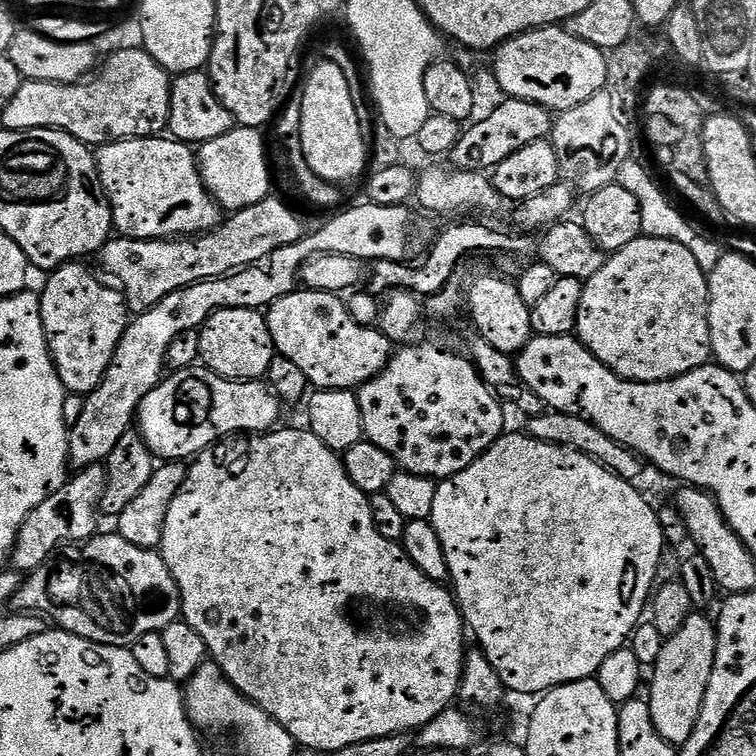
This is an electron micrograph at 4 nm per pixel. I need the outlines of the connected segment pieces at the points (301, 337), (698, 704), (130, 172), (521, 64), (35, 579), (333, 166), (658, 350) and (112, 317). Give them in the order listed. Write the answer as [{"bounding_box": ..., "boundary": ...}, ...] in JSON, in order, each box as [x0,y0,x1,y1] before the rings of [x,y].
[{"bounding_box":[266,288,394,390],"boundary":[[[300,288],[268,305],[266,315],[270,326],[270,338],[277,353],[294,362],[306,376],[309,385],[318,390],[359,388],[385,368],[394,351],[394,345],[387,335],[375,327],[353,320],[347,303],[337,293]]]},{"bounding_box":[646,614,716,746],"boundary":[[[694,614],[686,618],[682,630],[665,639],[662,654],[658,654],[658,662],[651,669],[652,693],[647,693],[646,699],[658,734],[673,746],[685,744],[696,728],[715,657],[716,626],[711,615]]]},{"bounding_box":[95,136,222,240],"boundary":[[[144,136],[140,140],[115,140],[113,144],[99,145],[95,153],[100,181],[112,207],[112,223],[120,236],[129,236],[132,240],[187,238],[211,232],[222,219],[220,205],[213,200],[200,177],[197,153],[175,138],[164,139]]]},{"bounding_box":[495,26,608,114],"boundary":[[[560,26],[533,28],[495,49],[496,80],[505,97],[542,105],[559,114],[605,91],[608,58],[601,49],[582,42]]]},{"bounding_box":[10,534,182,648],"boundary":[[[97,534],[78,544],[66,544],[53,552],[45,564],[23,577],[10,604],[13,609],[35,612],[47,618],[55,627],[57,624],[60,632],[119,648],[128,648],[144,634],[163,632],[166,626],[182,616],[178,582],[174,582],[174,574],[170,574],[163,556],[151,548],[134,546],[134,542],[126,542],[126,538],[119,534]]]},{"bounding_box":[299,58,368,186],"boundary":[[[324,58],[320,62],[321,64],[313,66],[312,73],[304,80],[304,89],[299,93],[302,98],[300,145],[310,170],[314,170],[318,178],[344,186],[347,180],[365,175],[368,148],[364,145],[364,128],[360,125],[360,112],[356,109],[355,98],[352,97],[349,73],[334,61]]]},{"bounding_box":[575,235,713,382],"boundary":[[[641,235],[630,246],[622,246],[622,250],[611,253],[605,259],[602,270],[594,274],[584,286],[582,302],[578,306],[578,322],[576,323],[575,335],[580,343],[584,344],[594,355],[602,361],[611,372],[617,372],[624,380],[637,380],[638,382],[658,382],[659,380],[669,380],[675,376],[686,374],[695,368],[701,368],[702,365],[709,363],[713,359],[712,343],[710,342],[710,322],[708,321],[708,278],[698,266],[698,261],[686,246],[682,246],[673,240],[663,240],[657,236]]]},{"bounding_box":[39,263,130,394],"boundary":[[[87,263],[61,264],[49,275],[52,277],[45,282],[44,292],[39,293],[44,337],[48,343],[54,366],[58,370],[58,378],[64,383],[64,387],[69,393],[81,394],[94,391],[103,382],[106,370],[114,358],[114,350],[130,323],[130,309],[123,291],[119,287],[107,288],[94,273],[88,272],[88,268],[84,264]]]}]

